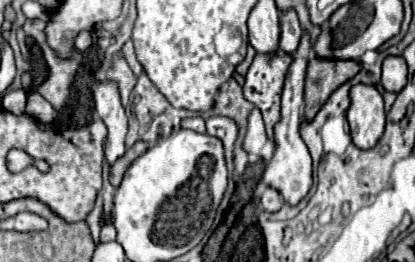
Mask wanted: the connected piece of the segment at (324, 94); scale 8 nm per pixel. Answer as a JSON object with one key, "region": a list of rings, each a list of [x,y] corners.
{"region":[[[312,56],[308,60],[306,70],[306,92],[304,92],[304,120],[312,120],[316,112],[322,108],[324,100],[346,80],[354,78],[360,70],[360,62],[356,60],[328,60],[320,56]]]}

